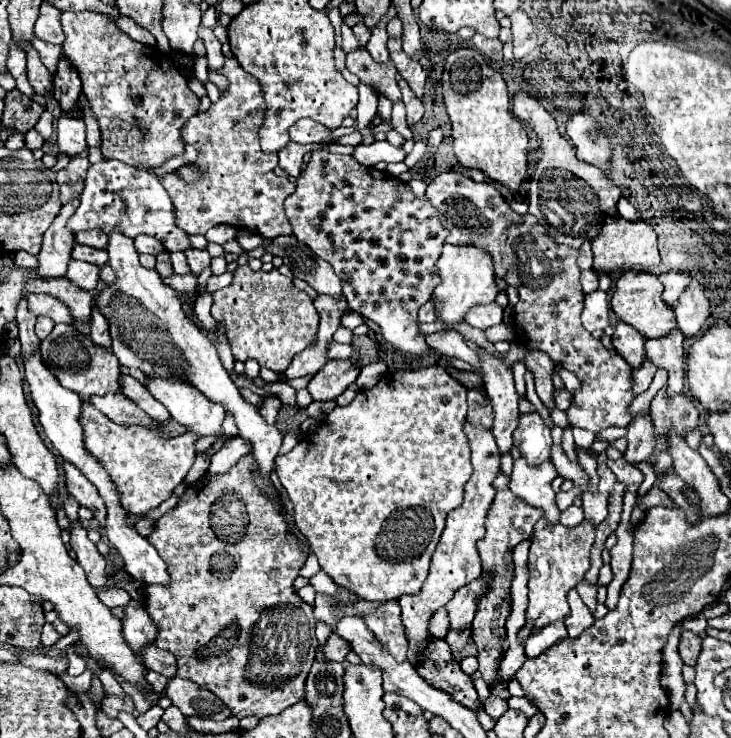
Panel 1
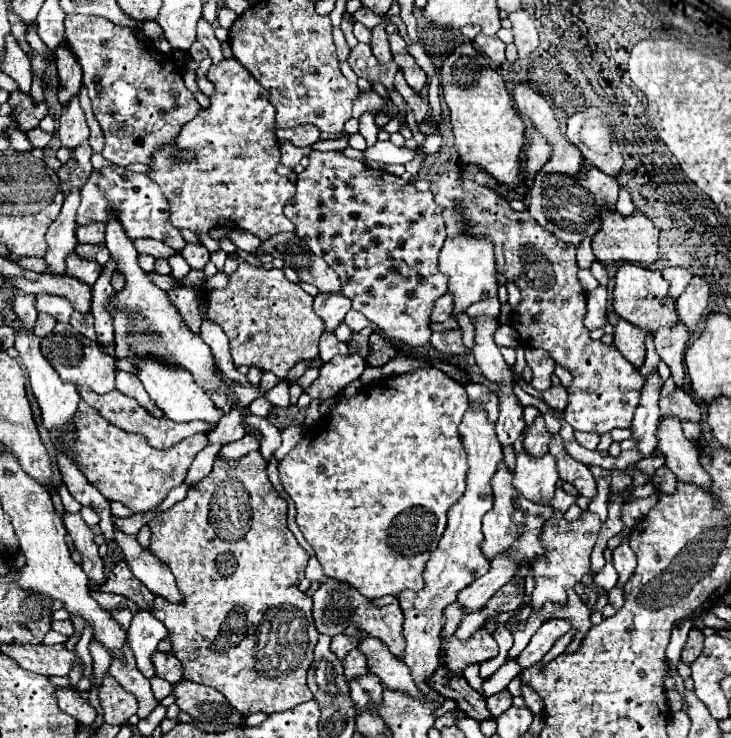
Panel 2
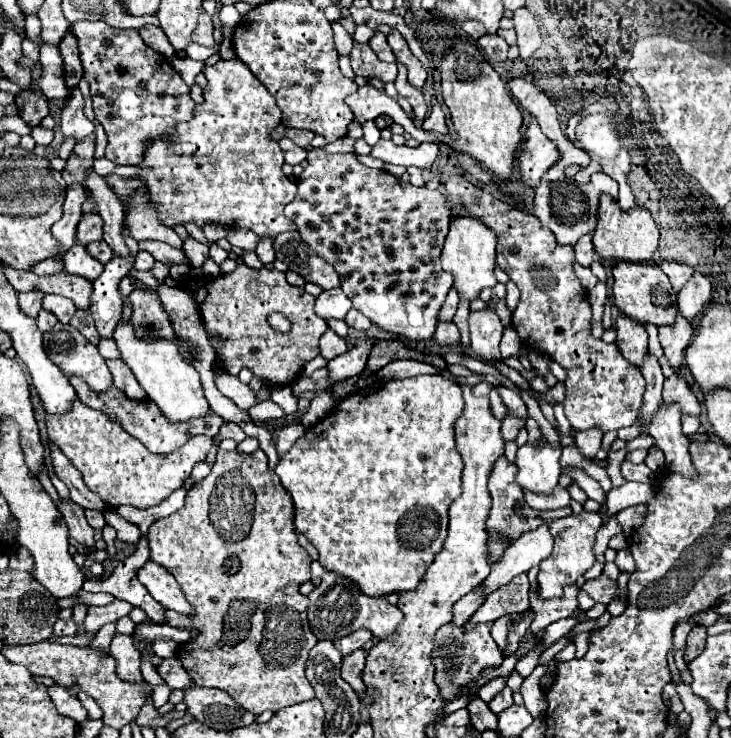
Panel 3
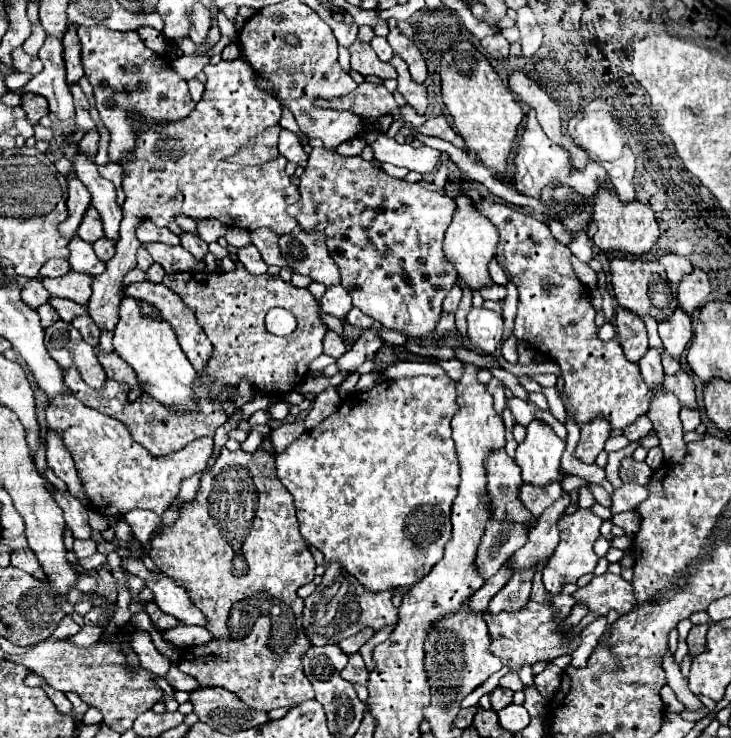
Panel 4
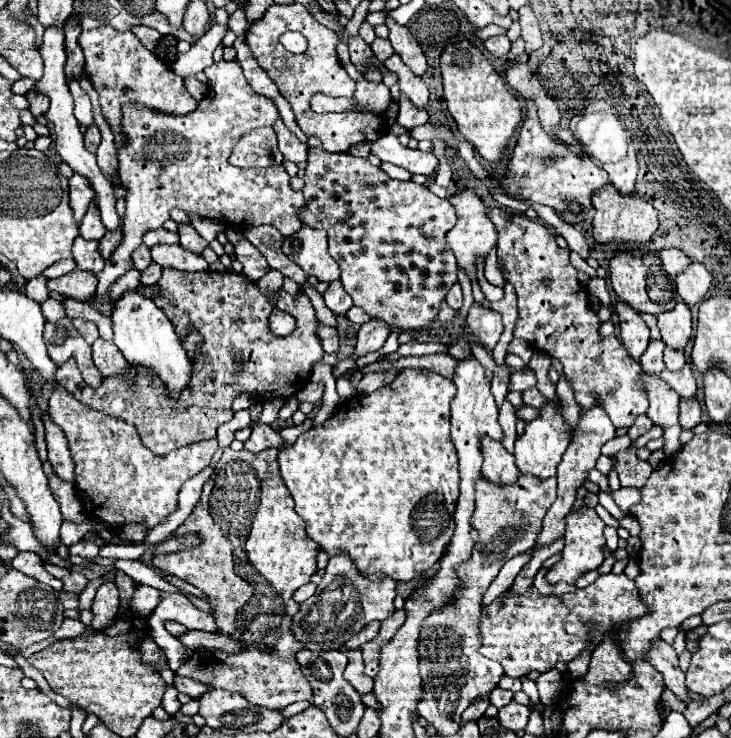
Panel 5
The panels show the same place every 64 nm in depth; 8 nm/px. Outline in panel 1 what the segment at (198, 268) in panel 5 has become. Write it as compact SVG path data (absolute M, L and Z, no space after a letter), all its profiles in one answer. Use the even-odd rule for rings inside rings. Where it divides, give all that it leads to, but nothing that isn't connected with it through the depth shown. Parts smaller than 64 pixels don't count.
M138 236L138 238L134 238L134 244L136 244L136 250L140 252L140 254L160 254L160 252L164 252L166 248L162 246L162 242L160 240L156 240L156 238L152 238L152 236Z

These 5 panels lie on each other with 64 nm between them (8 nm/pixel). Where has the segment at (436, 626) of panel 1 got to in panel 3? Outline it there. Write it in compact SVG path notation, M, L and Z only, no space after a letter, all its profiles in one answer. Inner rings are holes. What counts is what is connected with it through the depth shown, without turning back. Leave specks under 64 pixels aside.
M480 590L474 594L474 592L470 592L468 596L464 596L464 598L460 598L460 602L454 606L454 624L456 626L462 626L482 604L484 604L484 600L486 600L486 596L484 594L480 594Z

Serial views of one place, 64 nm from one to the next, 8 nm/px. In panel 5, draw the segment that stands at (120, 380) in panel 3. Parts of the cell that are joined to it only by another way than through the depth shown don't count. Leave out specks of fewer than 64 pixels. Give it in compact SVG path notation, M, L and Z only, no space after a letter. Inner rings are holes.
M98 338L92 344L92 352L94 352L94 364L102 372L102 376L118 374L118 372L124 372L130 368L124 354L118 350L118 346L112 340Z

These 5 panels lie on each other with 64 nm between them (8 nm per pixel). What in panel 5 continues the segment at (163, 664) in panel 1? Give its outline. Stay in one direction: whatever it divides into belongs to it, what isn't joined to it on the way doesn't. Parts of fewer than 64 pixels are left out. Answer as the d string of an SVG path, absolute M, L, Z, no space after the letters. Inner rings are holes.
M176 676L176 680L174 680L174 688L178 690L178 692L184 692L184 694L188 694L190 698L200 698L202 694L206 694L210 688L206 686L206 684L202 684L202 682L196 682L196 680L192 680L192 678L180 678L180 676Z

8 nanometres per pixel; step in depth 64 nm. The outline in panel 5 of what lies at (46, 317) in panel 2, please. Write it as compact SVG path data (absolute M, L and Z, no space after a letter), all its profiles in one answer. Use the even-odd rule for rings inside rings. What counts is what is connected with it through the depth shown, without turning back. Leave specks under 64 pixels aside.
M48 298L48 300L42 304L42 312L44 312L44 318L46 318L46 320L54 320L54 322L66 316L64 304L58 302L58 300L52 300L52 298Z

